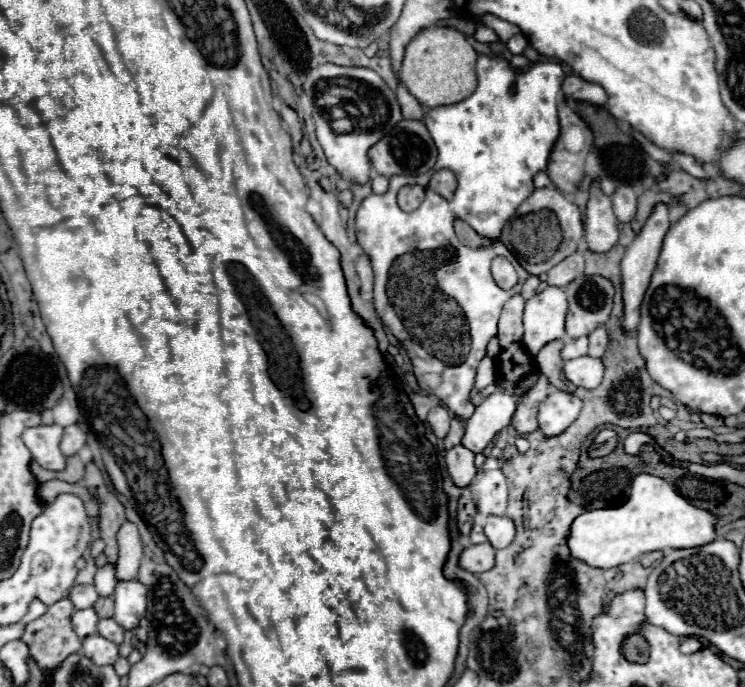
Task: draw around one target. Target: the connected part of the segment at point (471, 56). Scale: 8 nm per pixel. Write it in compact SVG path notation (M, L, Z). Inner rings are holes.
M452 27L424 29L406 47L400 79L420 105L440 107L458 103L476 91L476 59L478 53L460 31Z

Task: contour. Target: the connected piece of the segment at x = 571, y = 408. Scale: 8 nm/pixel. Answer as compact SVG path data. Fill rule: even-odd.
M552 389L538 407L538 425L546 437L562 433L576 421L582 411L582 401L576 395Z

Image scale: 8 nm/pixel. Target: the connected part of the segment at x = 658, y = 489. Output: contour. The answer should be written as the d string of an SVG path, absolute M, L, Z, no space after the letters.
M638 475L632 483L630 499L620 507L584 511L572 521L568 549L574 559L598 569L612 569L636 561L650 551L700 547L716 539L714 515L692 507L672 485L656 475Z

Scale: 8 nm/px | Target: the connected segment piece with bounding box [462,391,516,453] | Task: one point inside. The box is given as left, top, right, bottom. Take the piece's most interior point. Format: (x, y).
(494, 413)

